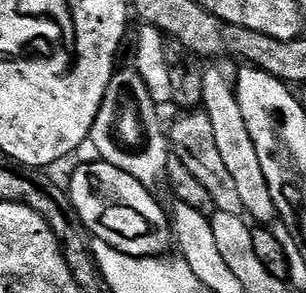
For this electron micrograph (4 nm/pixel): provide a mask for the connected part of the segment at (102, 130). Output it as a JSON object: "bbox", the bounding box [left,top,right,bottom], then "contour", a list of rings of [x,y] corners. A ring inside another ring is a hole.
{"bbox":[90,68,170,188],"contour":[[[128,68],[121,72],[113,73],[106,96],[102,100],[102,108],[94,120],[94,128],[90,135],[90,141],[94,148],[100,153],[100,161],[114,164],[114,168],[122,168],[122,172],[130,172],[142,185],[152,188],[155,182],[165,177],[168,168],[168,159],[170,157],[170,143],[166,133],[166,126],[160,123],[160,114],[158,104],[150,96],[150,88],[146,88],[146,80],[135,68]],[[124,94],[130,101],[136,105],[136,114],[140,117],[140,122],[144,125],[144,138],[148,143],[145,144],[144,150],[135,154],[132,150],[123,150],[116,143],[116,138],[112,133],[116,130],[116,117],[120,114],[120,105],[124,102]]]}

